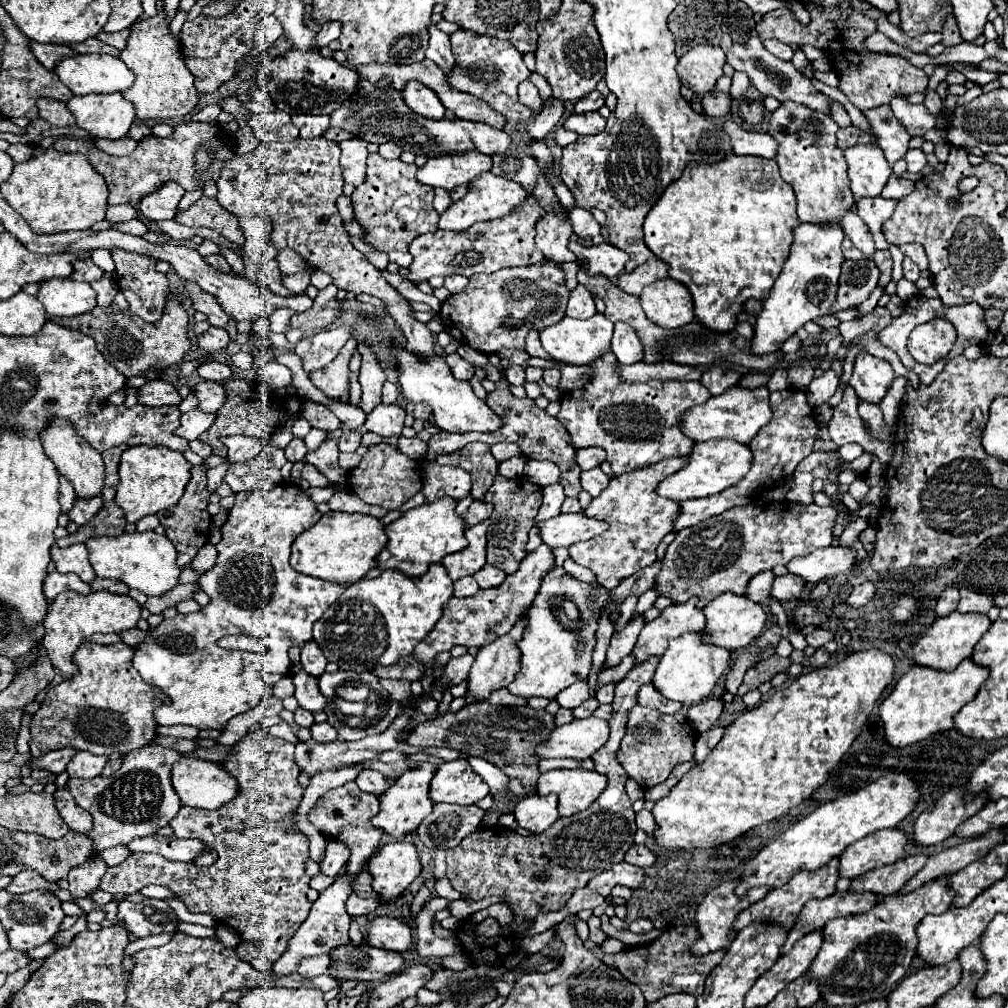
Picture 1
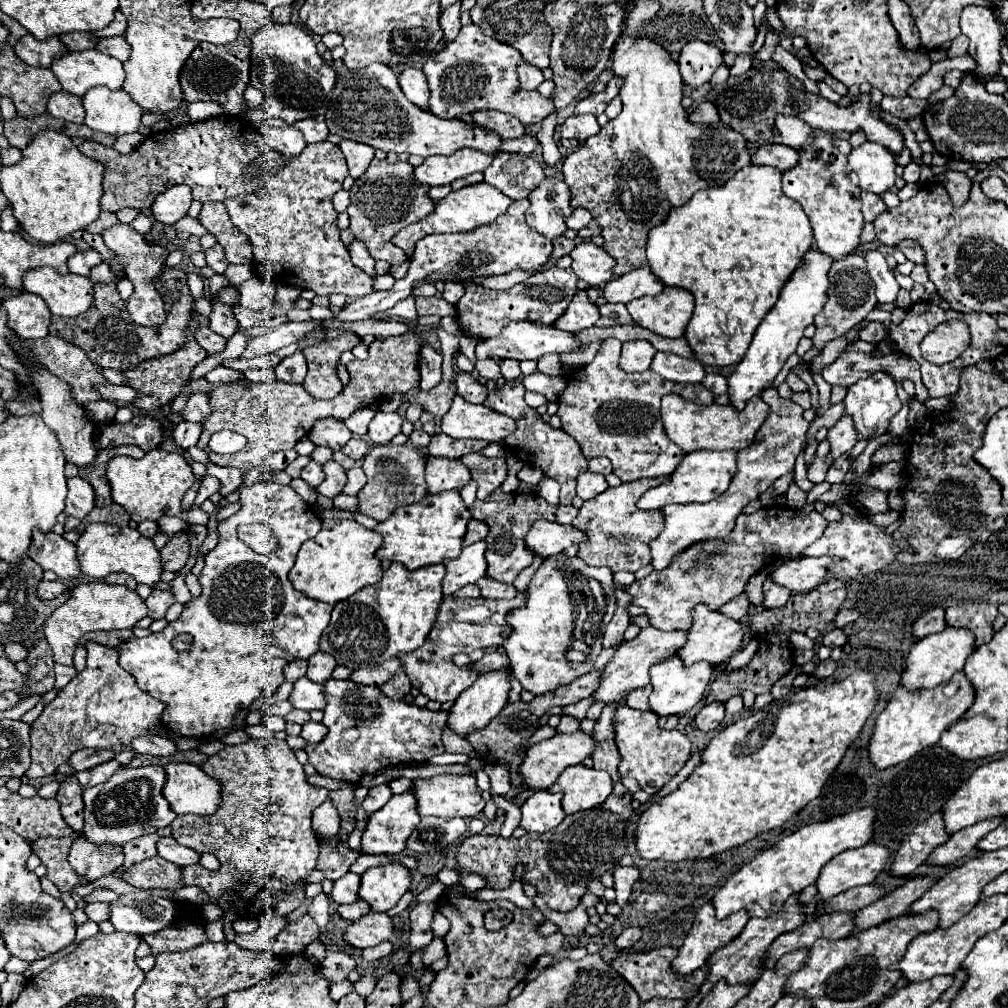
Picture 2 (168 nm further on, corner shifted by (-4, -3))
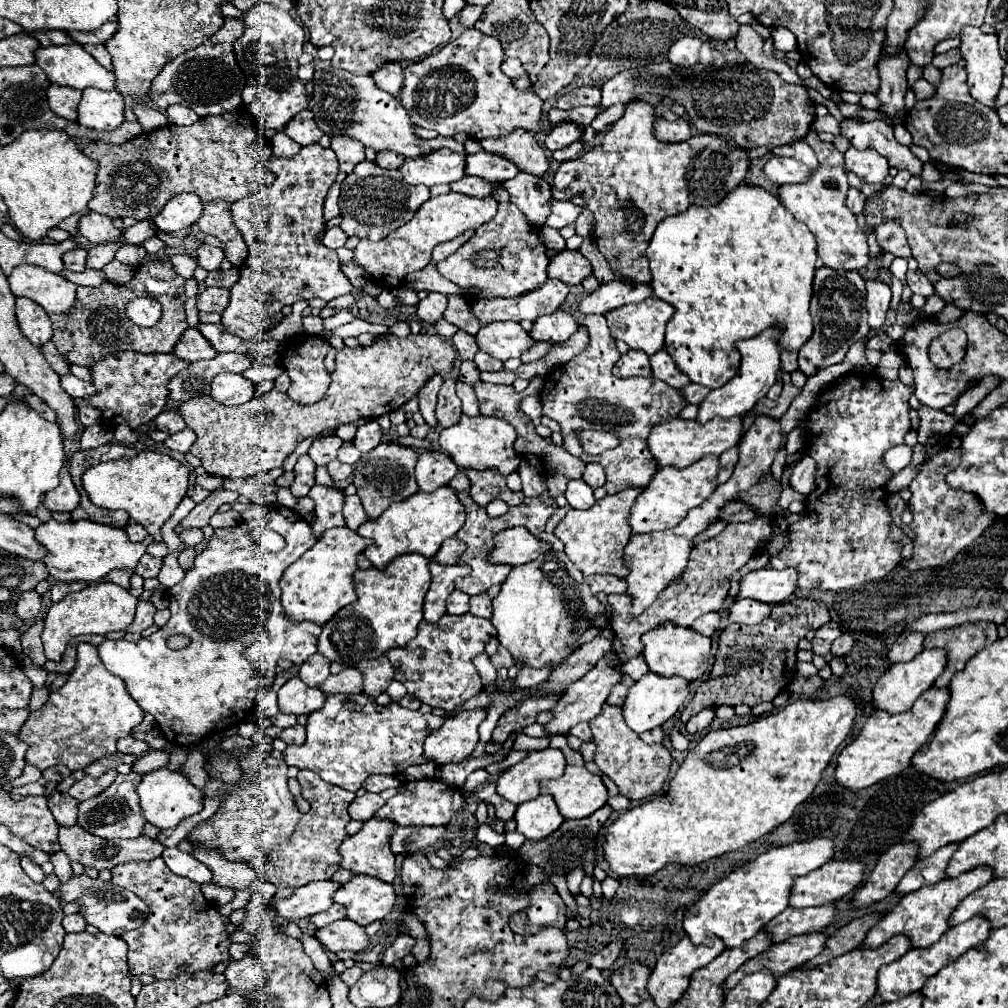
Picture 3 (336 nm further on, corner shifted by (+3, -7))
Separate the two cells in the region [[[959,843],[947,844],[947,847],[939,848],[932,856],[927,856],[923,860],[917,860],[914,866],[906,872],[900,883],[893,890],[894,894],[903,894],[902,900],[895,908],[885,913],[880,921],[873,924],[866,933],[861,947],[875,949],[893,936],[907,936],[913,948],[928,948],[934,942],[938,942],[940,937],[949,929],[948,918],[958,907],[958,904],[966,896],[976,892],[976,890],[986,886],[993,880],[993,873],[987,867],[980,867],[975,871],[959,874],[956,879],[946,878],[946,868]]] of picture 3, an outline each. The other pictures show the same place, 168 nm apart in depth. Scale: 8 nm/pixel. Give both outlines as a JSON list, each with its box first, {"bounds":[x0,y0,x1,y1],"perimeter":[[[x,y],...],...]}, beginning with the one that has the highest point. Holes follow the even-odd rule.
[{"bounds":[893,843,959,894],"perimeter":[[[959,843],[947,844],[947,847],[939,848],[932,856],[923,860],[917,860],[914,866],[906,872],[900,883],[893,890],[894,894],[909,894],[924,886],[937,884],[946,879],[946,868]]]},{"bounds":[861,867,993,949],"perimeter":[[[980,867],[975,871],[959,874],[956,879],[946,878],[941,882],[937,882],[937,884],[924,886],[919,890],[905,894],[895,908],[885,913],[881,920],[873,924],[872,928],[868,930],[861,947],[879,948],[893,936],[899,935],[907,936],[912,949],[924,949],[932,946],[949,929],[948,918],[958,907],[958,904],[969,894],[976,892],[982,886],[986,886],[990,880],[993,880],[993,873],[987,867]]]}]

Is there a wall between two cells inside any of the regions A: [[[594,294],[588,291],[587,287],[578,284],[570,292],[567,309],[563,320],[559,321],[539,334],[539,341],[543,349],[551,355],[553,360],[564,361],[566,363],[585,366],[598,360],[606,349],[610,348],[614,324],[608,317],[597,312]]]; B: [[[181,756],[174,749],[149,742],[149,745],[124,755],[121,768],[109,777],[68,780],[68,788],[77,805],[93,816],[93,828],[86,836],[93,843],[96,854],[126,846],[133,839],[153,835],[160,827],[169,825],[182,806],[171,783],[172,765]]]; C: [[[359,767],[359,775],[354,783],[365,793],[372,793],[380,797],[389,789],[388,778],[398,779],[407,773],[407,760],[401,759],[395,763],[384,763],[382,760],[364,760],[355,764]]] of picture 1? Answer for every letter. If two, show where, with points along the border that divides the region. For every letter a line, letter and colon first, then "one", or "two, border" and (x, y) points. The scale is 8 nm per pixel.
A: two, border (598, 312), (587, 318), (565, 316)
B: one
C: two, border (360, 770), (363, 768), (376, 769), (386, 779)

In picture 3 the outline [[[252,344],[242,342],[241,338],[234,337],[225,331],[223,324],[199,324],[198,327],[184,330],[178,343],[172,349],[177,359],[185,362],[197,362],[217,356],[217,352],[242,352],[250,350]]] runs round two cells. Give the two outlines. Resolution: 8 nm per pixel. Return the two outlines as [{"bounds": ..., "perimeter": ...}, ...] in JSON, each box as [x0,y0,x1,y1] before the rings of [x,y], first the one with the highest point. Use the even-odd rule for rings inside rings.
[{"bounds":[198,324,252,352],"perimeter":[[[199,324],[198,331],[212,345],[212,349],[216,352],[242,352],[242,350],[250,350],[252,344],[242,342],[241,338],[234,337],[230,332],[225,331],[223,324]]]},{"bounds":[172,327,217,363],"perimeter":[[[189,327],[184,330],[178,343],[172,349],[172,353],[177,356],[177,359],[185,360],[185,362],[189,363],[211,359],[213,356],[217,356],[217,352],[212,349],[212,345],[198,331],[198,327]]]}]

